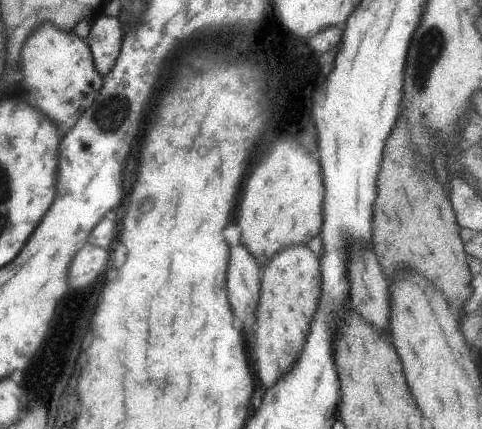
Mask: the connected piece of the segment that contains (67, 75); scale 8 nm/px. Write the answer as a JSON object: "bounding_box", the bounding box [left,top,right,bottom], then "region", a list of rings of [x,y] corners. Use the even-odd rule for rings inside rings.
{"bounding_box":[21,25,103,131],"region":[[[41,25],[21,47],[21,75],[23,87],[33,97],[35,107],[43,117],[63,131],[69,129],[93,103],[103,84],[103,77],[94,69],[92,56],[85,40]]]}

